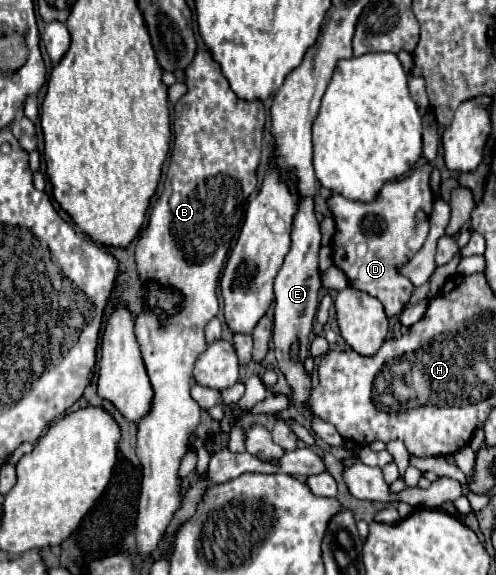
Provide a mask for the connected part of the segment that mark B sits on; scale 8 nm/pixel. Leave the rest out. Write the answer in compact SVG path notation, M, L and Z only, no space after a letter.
M197 51L185 75L187 75L189 91L187 95L181 97L181 101L175 103L175 113L173 113L175 141L173 141L163 193L155 201L155 207L149 215L147 231L141 233L135 245L135 261L137 261L137 273L141 283L143 285L157 283L159 287L175 289L181 293L179 313L167 315L165 311L151 307L149 303L143 303L143 311L135 317L135 335L141 345L143 363L147 367L147 375L153 387L151 409L143 419L137 421L137 447L135 447L135 453L141 461L141 471L143 471L137 523L135 523L135 541L137 541L139 555L143 559L149 559L157 551L175 511L181 507L183 483L179 477L179 465L189 451L189 437L191 433L195 433L199 425L199 413L201 413L201 407L189 395L193 363L197 355L201 355L201 351L205 351L207 347L203 329L205 329L205 323L213 319L219 311L219 301L217 301L219 275L221 275L227 251L231 249L231 241L241 227L247 199L257 189L257 165L261 159L261 141L263 141L263 127L265 127L263 103L259 99L255 101L239 99L229 87L229 81L223 77L221 67L211 57L211 53Z

